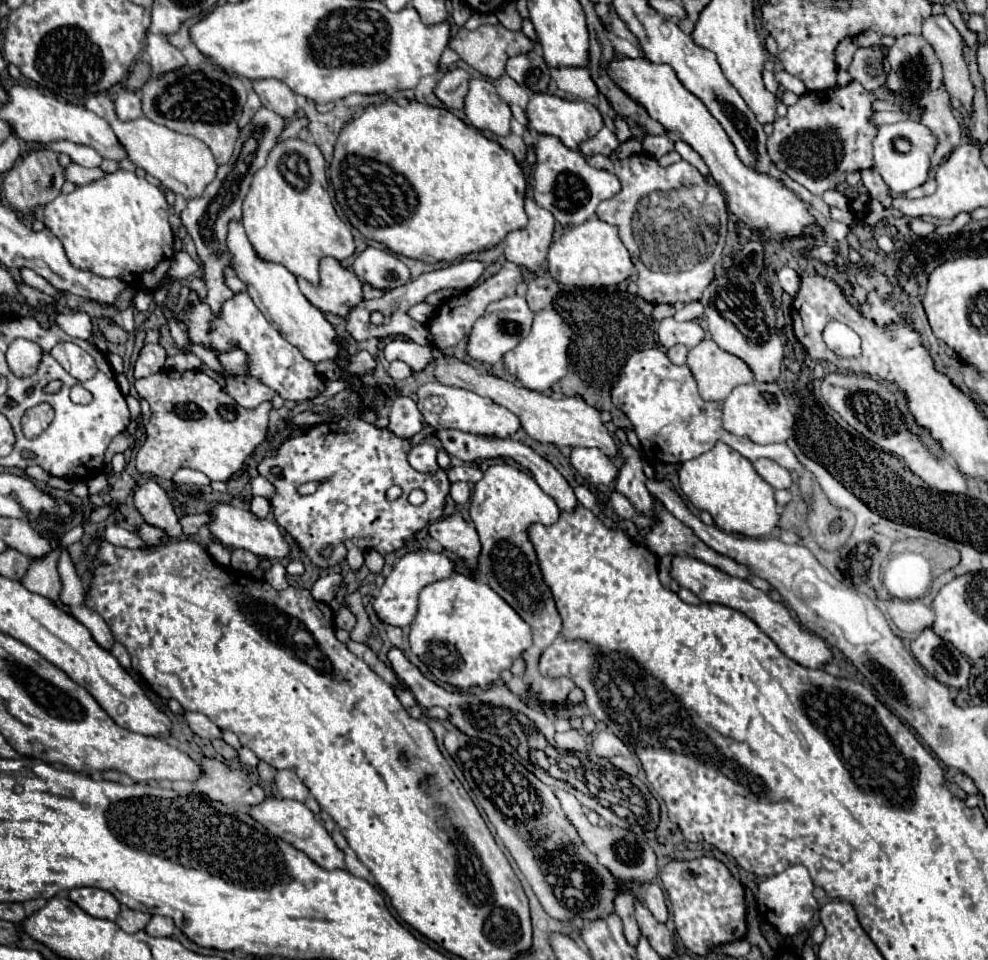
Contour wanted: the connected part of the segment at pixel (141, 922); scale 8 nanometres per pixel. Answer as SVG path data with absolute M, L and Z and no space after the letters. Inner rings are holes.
M122 906L120 914L118 914L118 918L116 918L116 924L118 924L124 932L134 934L134 932L144 930L146 924L150 922L150 918L152 918L152 916L146 914L146 912L136 912L136 910L130 910L130 908Z

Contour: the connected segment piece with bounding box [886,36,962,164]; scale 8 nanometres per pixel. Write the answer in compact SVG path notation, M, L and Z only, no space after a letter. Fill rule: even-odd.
M902 36L902 38L896 38L896 42L890 48L886 58L890 62L886 86L890 90L902 92L904 96L908 96L920 104L920 108L924 112L922 124L938 138L934 162L940 164L946 158L946 154L950 154L960 144L962 134L960 134L958 120L954 118L954 114L950 110L950 96L942 82L942 66L940 66L940 60L936 58L936 52L932 50L932 46L928 46L928 42L924 42L922 36Z

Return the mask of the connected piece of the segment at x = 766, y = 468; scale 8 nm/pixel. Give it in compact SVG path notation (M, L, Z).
M760 458L760 460L756 460L754 462L754 468L756 468L756 472L772 486L772 488L776 488L776 490L786 490L786 488L790 488L790 484L792 484L792 476L790 476L790 472L788 470L784 470L780 464L776 464L774 460L768 460L768 458Z

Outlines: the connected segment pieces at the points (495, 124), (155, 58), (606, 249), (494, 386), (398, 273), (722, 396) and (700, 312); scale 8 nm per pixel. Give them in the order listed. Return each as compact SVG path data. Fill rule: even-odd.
M472 78L466 96L466 116L478 130L490 130L496 136L508 136L512 112L498 96L496 86L484 78Z
M148 34L144 54L148 58L148 64L152 66L152 74L164 74L186 64L182 52L172 46L162 34Z
M590 218L580 226L572 226L566 230L560 240L550 246L548 252L548 272L560 284L575 287L608 287L624 282L634 272L634 264L622 240L618 238L616 226L600 218Z
M452 356L444 358L444 360L434 360L426 370L426 374L434 376L438 382L446 384L446 386L456 386L456 388L466 388L470 392L476 392L480 396L488 396L492 398L496 404L508 408L512 414L516 414L520 418L522 430L528 432L530 438L538 440L538 442L548 442L554 446L584 446L584 444L594 444L598 446L606 456L614 458L618 456L618 446L614 442L614 438L610 436L610 432L606 430L606 426L600 420L600 412L592 406L588 406L582 398L560 398L560 400L552 400L546 394L540 392L532 392L526 388L518 388L508 380L502 380L486 370L474 368L462 360L456 360Z
M366 248L354 260L352 268L362 282L368 282L378 290L398 288L410 280L408 266L398 256L378 248Z
M706 338L698 346L690 348L686 364L692 370L704 400L724 402L736 386L754 382L754 372L748 364L742 358L718 348L712 338Z
M690 302L690 304L684 304L676 314L674 318L680 320L680 322L686 322L686 320L698 320L704 316L704 308L700 302Z

